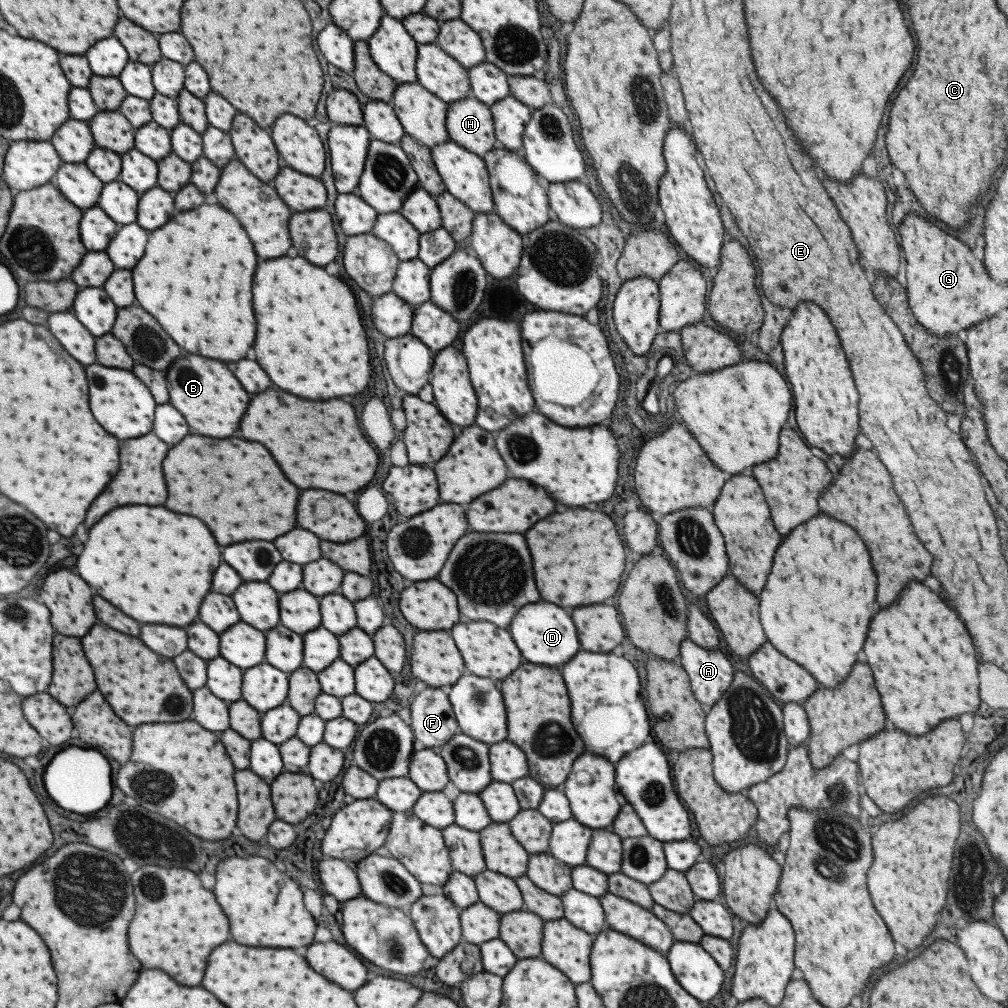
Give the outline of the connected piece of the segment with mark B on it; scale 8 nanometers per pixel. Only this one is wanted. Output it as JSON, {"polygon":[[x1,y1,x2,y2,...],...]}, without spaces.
{"polygon":[[185,354,179,356,165,374,169,404,181,412,189,428,203,436,227,438,239,428,239,420,247,408,247,392,233,378,231,370,217,360,207,360,203,356]]}

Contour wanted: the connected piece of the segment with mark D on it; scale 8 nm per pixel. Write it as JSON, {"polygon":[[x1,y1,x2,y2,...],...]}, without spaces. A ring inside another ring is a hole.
{"polygon":[[537,602,537,604,527,604,519,608,519,612,513,616,509,624,509,634,519,648,521,656,531,662,531,664,543,664,543,666,557,666,567,662,577,650,579,650,579,640,575,636,571,618,565,614,563,608,547,602]]}

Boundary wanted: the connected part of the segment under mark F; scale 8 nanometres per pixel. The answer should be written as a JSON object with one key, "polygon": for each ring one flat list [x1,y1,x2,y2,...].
{"polygon":[[439,688,417,692,408,708,414,740,419,740,425,748,438,749,460,732,447,695]]}

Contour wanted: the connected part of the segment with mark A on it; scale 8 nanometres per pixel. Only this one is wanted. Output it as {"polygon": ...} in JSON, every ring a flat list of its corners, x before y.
{"polygon":[[683,639,676,663,687,673,691,692,707,713,731,683,734,670,729,660,719,650,700,648,693,641]]}

